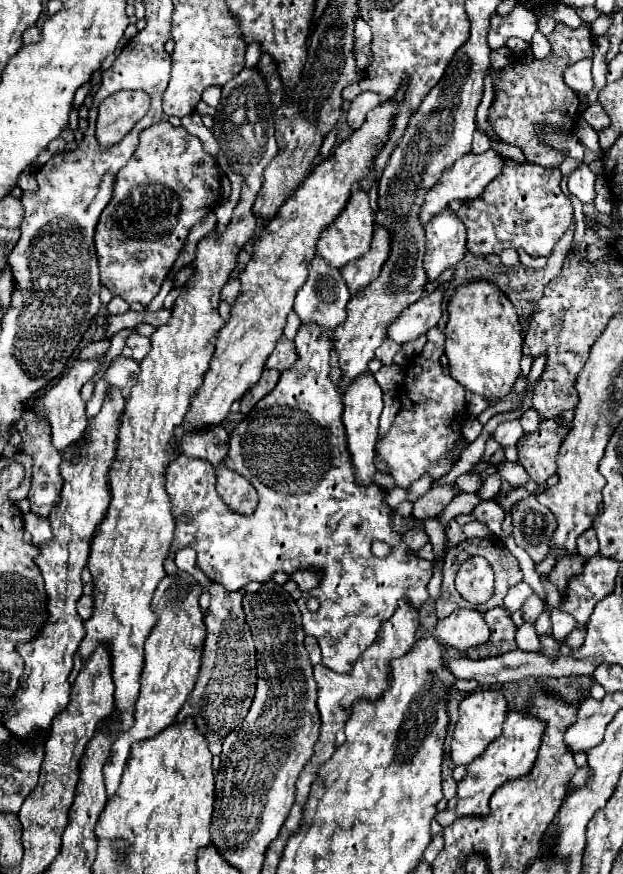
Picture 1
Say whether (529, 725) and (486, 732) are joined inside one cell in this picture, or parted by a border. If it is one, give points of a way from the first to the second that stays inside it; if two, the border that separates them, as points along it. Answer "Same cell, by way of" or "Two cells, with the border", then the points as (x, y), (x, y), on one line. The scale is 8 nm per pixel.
Two cells, with the border (467, 767), (470, 762), (479, 758), (496, 738), (502, 735), (503, 725), (509, 710)

